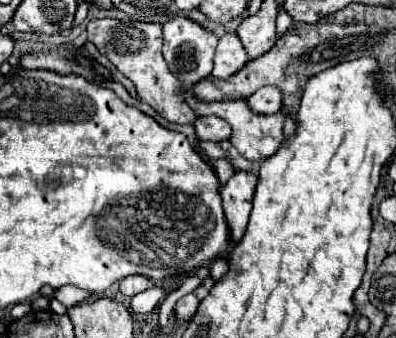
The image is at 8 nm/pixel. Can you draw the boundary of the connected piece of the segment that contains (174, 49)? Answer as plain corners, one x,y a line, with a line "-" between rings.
174,17
172,21
168,21
164,25
164,47
162,47
162,55
168,63
168,69
172,71
174,77
180,79
180,83
186,89
192,89
198,81
206,79
212,71
212,57
214,57
214,49
216,49
218,37
200,27
198,23
186,19
186,17

